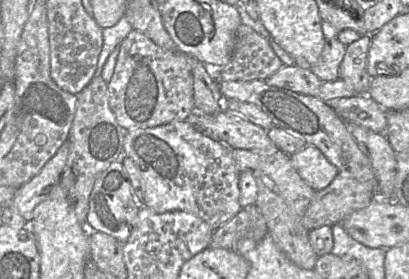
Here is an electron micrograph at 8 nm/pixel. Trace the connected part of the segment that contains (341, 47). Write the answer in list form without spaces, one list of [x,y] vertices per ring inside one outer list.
[[[322,21],[325,43],[321,55],[310,69],[323,82],[340,78],[340,65],[346,52],[346,46],[338,39],[339,30],[327,21]]]

